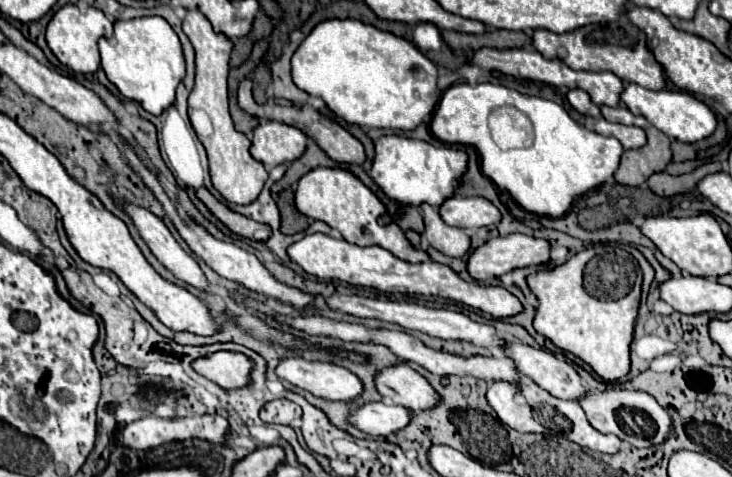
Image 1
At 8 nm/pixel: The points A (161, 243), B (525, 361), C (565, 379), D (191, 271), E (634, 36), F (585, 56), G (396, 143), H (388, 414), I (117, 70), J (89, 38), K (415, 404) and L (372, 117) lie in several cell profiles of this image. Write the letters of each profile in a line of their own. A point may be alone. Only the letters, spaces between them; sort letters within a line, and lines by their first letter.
A D
B C
E F
G
H
I
J
K
L

